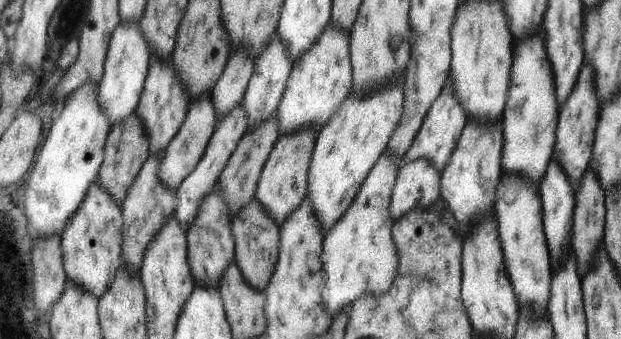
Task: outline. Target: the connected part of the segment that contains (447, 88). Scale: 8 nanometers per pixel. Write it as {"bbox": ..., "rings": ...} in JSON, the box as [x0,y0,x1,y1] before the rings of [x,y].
{"bbox":[404,75,467,171],"rings":[[[448,75],[448,81],[446,85],[442,87],[442,92],[432,108],[428,112],[424,124],[420,125],[419,133],[412,141],[411,149],[404,153],[404,162],[412,163],[412,161],[426,159],[430,161],[438,171],[444,171],[446,163],[450,161],[456,145],[458,145],[458,139],[462,135],[462,129],[466,125],[467,114],[464,111],[464,107],[460,105],[460,101],[456,101],[456,95],[454,89],[452,89],[452,75]]]}

